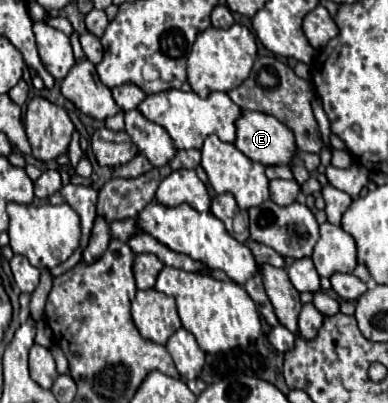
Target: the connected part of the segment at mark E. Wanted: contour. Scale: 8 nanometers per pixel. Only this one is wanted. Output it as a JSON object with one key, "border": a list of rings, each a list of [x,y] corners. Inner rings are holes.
{"border":[[[243,111],[237,119],[235,147],[263,165],[291,165],[297,153],[293,131],[275,117],[255,111]]]}

